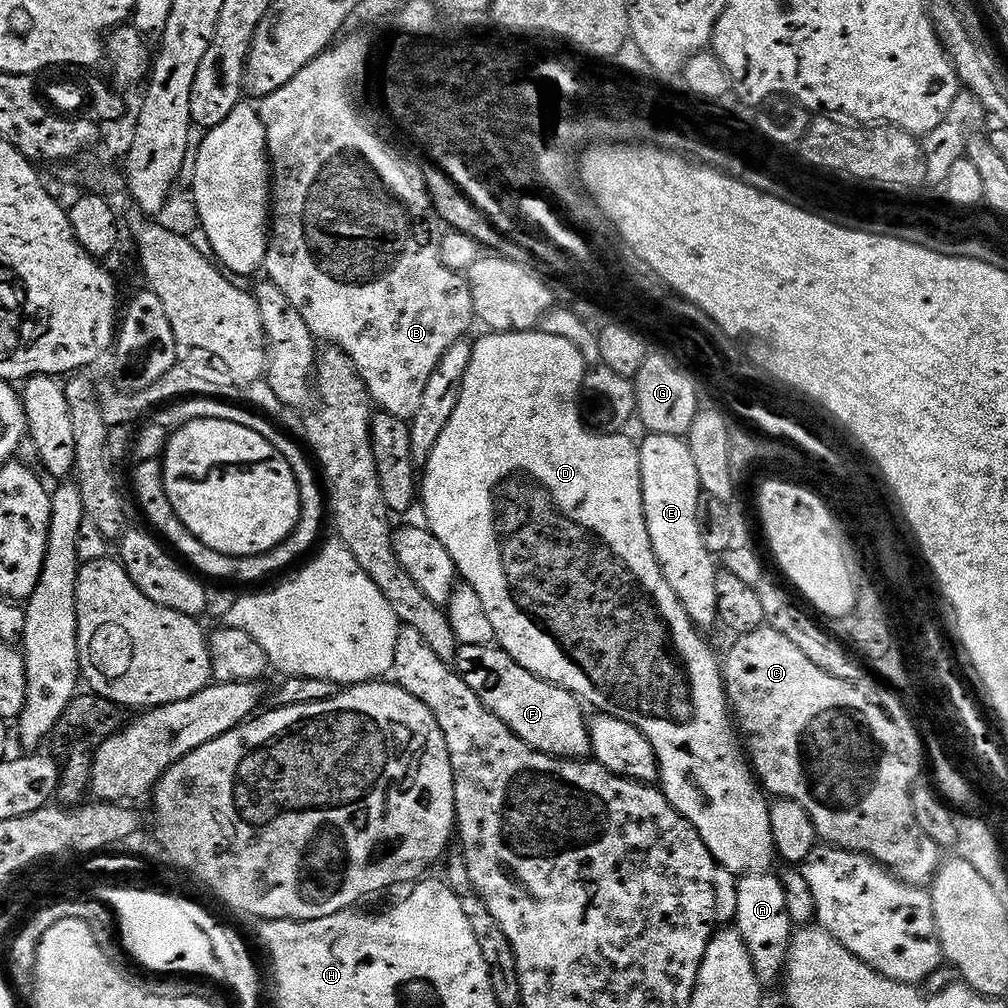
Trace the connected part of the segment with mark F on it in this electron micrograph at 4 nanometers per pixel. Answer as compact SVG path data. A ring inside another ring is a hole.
M460 644L456 649L454 667L462 682L478 694L482 706L506 722L512 733L534 750L547 756L559 756L561 760L584 760L591 753L588 720L581 701L565 688L546 682L518 666L503 648L492 644Z

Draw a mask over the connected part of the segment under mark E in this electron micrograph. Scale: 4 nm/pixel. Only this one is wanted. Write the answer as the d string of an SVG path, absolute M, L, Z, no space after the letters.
M666 434L645 437L644 441L639 441L638 447L644 517L652 549L670 590L674 590L682 602L686 614L697 628L707 630L718 620L718 560L706 550L698 526L702 503L698 466L694 466L694 454L690 454L687 439Z

